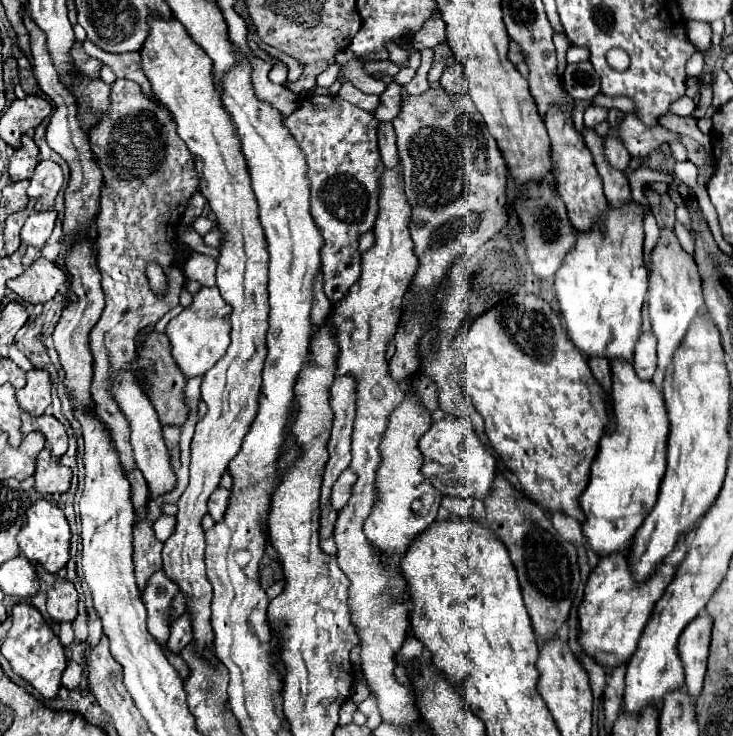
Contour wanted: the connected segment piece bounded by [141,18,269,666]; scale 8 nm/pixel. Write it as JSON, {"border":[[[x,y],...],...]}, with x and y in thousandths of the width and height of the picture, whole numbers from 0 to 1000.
{"border":[[[209,24],[203,30],[203,49],[198,54],[198,63],[192,65],[192,79],[195,79],[195,98],[203,106],[209,125],[220,141],[225,141],[241,168],[241,182],[247,190],[255,196],[258,207],[266,215],[269,236],[274,236],[274,264],[282,269],[291,291],[296,293],[296,310],[302,315],[302,334],[299,334],[299,351],[296,351],[296,391],[302,402],[315,413],[318,427],[315,427],[315,467],[307,484],[280,508],[277,522],[274,522],[274,541],[282,546],[285,560],[280,563],[277,571],[269,573],[266,579],[266,592],[261,601],[261,649],[258,660],[244,677],[244,698],[241,698],[241,717],[231,728],[222,745],[222,777],[244,796],[244,804],[252,810],[252,829],[261,840],[261,853],[263,853],[263,875],[269,880],[269,891],[282,897],[291,905],[293,889],[291,889],[291,853],[288,853],[288,793],[282,788],[280,769],[280,721],[274,717],[274,704],[282,698],[282,679],[291,671],[291,666],[299,660],[299,652],[304,641],[310,639],[312,628],[321,622],[321,617],[329,609],[329,601],[334,590],[340,587],[340,579],[351,563],[351,543],[353,543],[353,530],[356,530],[356,503],[359,492],[364,484],[364,429],[367,429],[367,397],[364,397],[364,383],[367,383],[367,342],[362,334],[362,318],[353,304],[352,276],[342,255],[337,223],[329,207],[326,188],[321,182],[321,171],[304,147],[296,120],[291,114],[291,87],[288,79],[261,54],[250,33],[239,24],[233,27],[220,27]]]}

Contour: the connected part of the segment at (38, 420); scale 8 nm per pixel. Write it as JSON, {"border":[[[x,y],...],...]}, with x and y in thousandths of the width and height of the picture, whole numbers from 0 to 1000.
{"border":[[[31,563],[31,579],[29,587],[40,590],[40,587],[59,587],[64,595],[64,606],[70,606],[72,620],[86,620],[91,611],[91,587],[89,579],[67,563],[59,565],[42,565],[42,563]]]}

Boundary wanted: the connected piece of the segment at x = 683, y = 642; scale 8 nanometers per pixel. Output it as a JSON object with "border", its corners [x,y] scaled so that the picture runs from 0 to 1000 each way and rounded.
{"border":[[[956,832],[940,851],[932,856],[926,867],[926,891],[935,905],[935,927],[937,940],[951,948],[959,932],[965,891],[967,891],[967,867],[970,867],[970,848],[965,832]]]}

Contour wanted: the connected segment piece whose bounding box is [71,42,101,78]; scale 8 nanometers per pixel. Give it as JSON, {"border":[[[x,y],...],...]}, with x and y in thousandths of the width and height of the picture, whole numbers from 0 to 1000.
{"border":[[[102,57],[102,63],[97,65],[97,79],[100,79],[102,92],[105,92],[111,101],[116,101],[116,103],[121,103],[121,106],[135,106],[138,84],[130,82],[130,79],[124,79],[121,73],[116,73],[116,68],[113,68],[111,60]]]}

